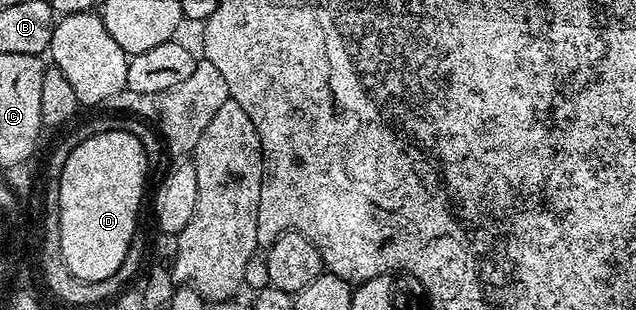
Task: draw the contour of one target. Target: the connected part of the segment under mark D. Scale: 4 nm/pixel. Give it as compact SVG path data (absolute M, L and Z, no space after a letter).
M111 131L97 133L96 136L89 137L85 141L81 141L76 148L67 151L67 159L64 161L64 167L61 169L59 187L60 197L57 200L59 209L59 240L61 241L61 257L63 258L63 265L67 267L69 273L73 277L79 278L82 283L92 283L93 281L105 281L106 279L114 280L115 274L118 271L124 270L127 254L131 238L137 233L135 222L139 219L139 206L143 203L143 186L147 183L147 165L149 166L149 158L147 156L147 149L143 147L141 141L129 132Z

